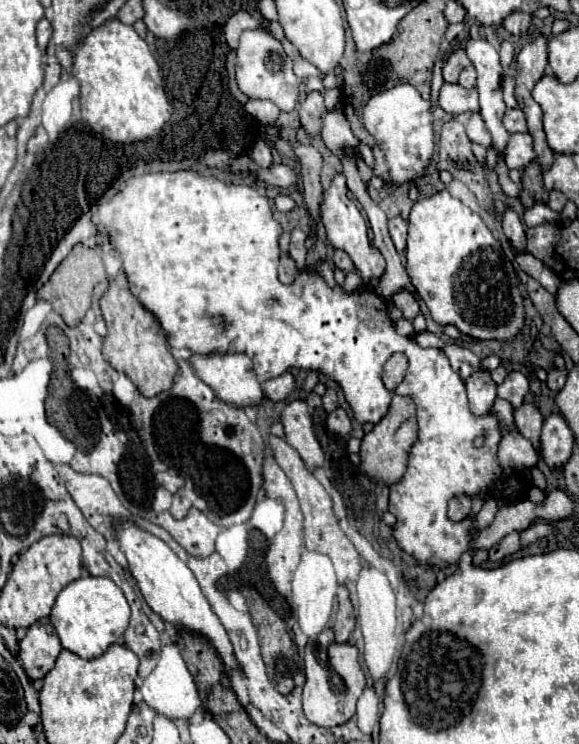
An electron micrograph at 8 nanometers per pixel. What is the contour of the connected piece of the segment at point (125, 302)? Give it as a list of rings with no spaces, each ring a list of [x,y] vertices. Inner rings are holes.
[[[123,273],[109,281],[107,293],[101,297],[101,311],[107,323],[107,335],[103,339],[105,361],[115,371],[125,373],[145,397],[155,397],[171,389],[173,379],[179,373],[179,365],[165,347],[155,317],[151,317],[151,313],[147,313],[147,309],[143,309],[143,305],[139,305],[139,301],[131,295]]]

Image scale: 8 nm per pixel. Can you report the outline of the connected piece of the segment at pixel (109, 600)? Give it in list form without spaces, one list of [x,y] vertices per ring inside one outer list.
[[[81,577],[69,583],[57,597],[49,615],[63,649],[81,659],[101,657],[111,645],[123,643],[123,633],[129,625],[131,609],[123,591],[109,577]]]

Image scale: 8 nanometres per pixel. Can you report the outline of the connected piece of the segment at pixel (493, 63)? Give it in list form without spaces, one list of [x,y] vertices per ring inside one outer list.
[[[469,39],[465,43],[465,53],[469,61],[473,63],[473,67],[477,69],[477,91],[479,91],[481,117],[493,135],[495,151],[503,151],[503,145],[507,143],[509,133],[505,131],[501,123],[503,113],[505,113],[505,103],[501,97],[503,69],[499,63],[499,53],[491,43],[483,39]]]

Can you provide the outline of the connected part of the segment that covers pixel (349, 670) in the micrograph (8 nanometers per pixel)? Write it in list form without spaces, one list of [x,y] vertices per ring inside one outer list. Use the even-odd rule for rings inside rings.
[[[325,629],[317,637],[309,639],[305,647],[305,675],[307,681],[303,685],[303,709],[311,723],[321,727],[335,727],[347,723],[355,715],[357,699],[367,687],[355,645],[337,645],[333,631]]]

